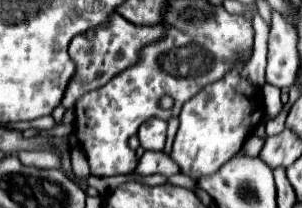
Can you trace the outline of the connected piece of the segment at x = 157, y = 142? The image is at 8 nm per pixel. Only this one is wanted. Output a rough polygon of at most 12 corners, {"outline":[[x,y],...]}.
{"outline":[[147,119],[139,129],[141,147],[163,151],[165,119]]}

